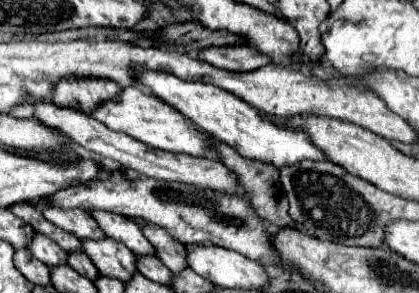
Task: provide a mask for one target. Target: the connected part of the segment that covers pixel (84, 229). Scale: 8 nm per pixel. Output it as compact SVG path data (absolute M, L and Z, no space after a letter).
M46 204L42 214L48 222L56 224L58 228L64 228L66 232L74 234L80 240L86 240L86 238L100 240L100 238L104 238L104 232L96 224L96 220L92 220L90 214L84 212L82 208L64 210L64 208L56 208L54 204Z

